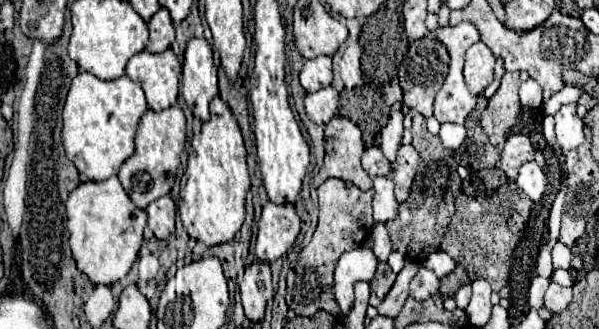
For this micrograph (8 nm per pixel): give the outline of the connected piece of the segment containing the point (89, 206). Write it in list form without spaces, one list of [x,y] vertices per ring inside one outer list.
[[[117,176],[105,182],[81,182],[67,200],[67,228],[69,228],[69,248],[77,268],[93,282],[111,286],[123,280],[133,262],[137,260],[143,230],[147,226],[147,214],[139,210],[119,184]]]

